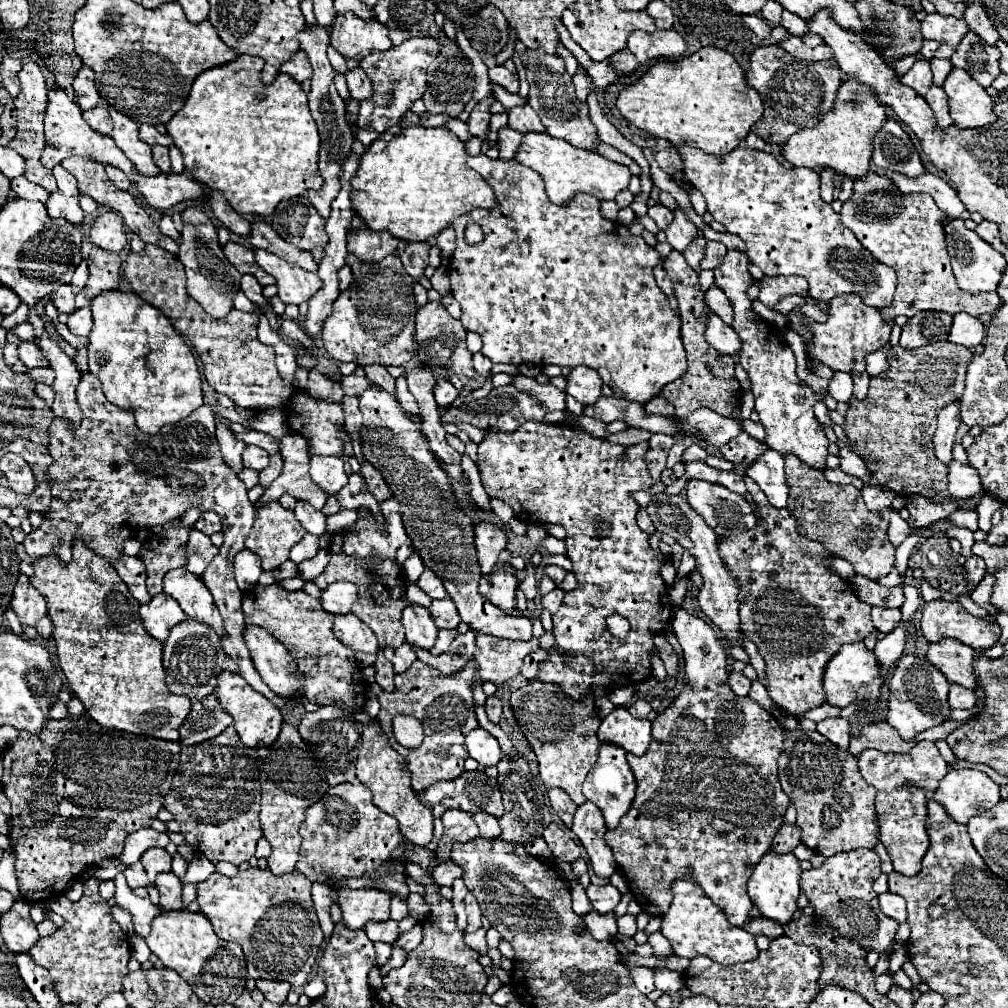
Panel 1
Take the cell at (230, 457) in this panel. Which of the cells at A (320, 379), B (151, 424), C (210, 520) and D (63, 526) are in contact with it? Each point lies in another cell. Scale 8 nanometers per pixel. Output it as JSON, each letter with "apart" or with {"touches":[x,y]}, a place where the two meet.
{"A":"apart","B":"apart","C":"apart","D":{"touches":[220,452]}}

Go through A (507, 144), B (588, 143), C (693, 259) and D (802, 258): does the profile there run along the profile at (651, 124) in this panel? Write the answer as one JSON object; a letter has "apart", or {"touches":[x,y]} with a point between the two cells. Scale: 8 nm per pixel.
{"A":"apart","B":"apart","C":"apart","D":{"touches":[708,152]}}

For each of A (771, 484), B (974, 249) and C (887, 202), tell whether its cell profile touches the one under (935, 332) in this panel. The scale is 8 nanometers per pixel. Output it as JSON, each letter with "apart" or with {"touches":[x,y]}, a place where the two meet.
{"A":"apart","B":"apart","C":{"touches":[932,309]}}

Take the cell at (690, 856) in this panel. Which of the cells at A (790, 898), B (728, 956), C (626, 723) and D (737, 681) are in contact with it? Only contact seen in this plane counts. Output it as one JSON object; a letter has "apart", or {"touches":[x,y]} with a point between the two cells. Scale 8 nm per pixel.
{"A":{"touches":[750,876]},"B":{"touches":[705,894]},"C":{"touches":[647,747]},"D":{"touches":[732,689]}}

